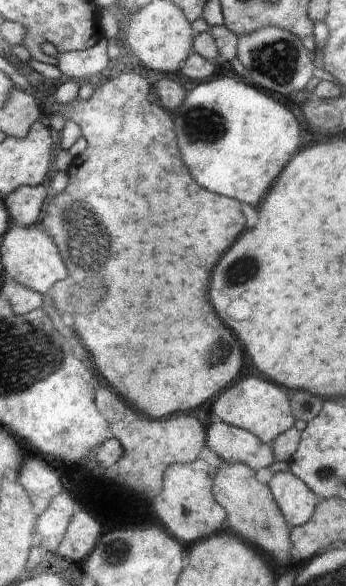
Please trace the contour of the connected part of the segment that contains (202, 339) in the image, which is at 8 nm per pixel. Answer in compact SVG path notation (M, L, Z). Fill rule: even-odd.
M129 72L117 78L104 76L100 82L105 84L89 100L77 97L68 105L56 103L52 92L36 95L43 117L61 113L81 126L89 142L87 150L71 162L69 184L55 200L49 201L45 222L40 225L56 246L61 246L69 276L50 291L43 310L64 336L74 334L71 312L75 312L75 330L113 390L151 418L165 418L199 408L233 382L241 370L243 350L239 340L223 326L207 294L211 272L221 254L239 238L241 228L245 228L245 216L237 200L213 194L191 178L177 148L173 120L159 104L149 102L147 94L151 86L143 76ZM73 286L81 286L79 306L75 306L75 298L71 296ZM151 340L157 342L157 352L149 352Z

